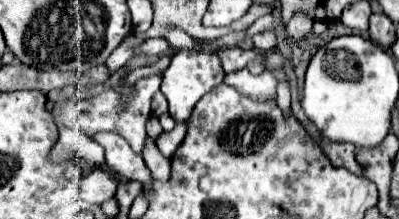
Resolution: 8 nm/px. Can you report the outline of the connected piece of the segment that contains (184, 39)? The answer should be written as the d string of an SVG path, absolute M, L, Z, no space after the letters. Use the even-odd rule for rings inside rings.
M169 30L167 34L165 34L165 38L167 38L167 42L171 44L171 46L175 46L177 50L181 50L181 48L189 48L189 50L197 50L197 52L201 52L201 48L197 46L197 40L195 38L191 38L187 32L183 32L183 30Z

